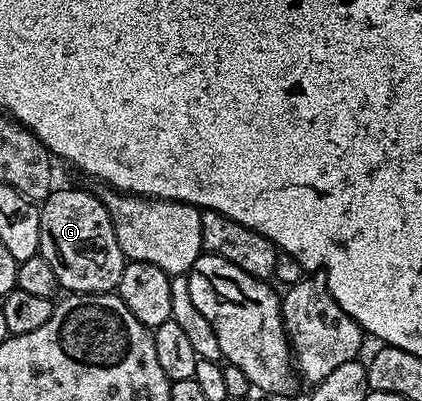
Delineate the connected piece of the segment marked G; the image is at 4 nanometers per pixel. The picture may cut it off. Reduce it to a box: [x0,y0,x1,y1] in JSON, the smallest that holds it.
[38,187,128,294]

